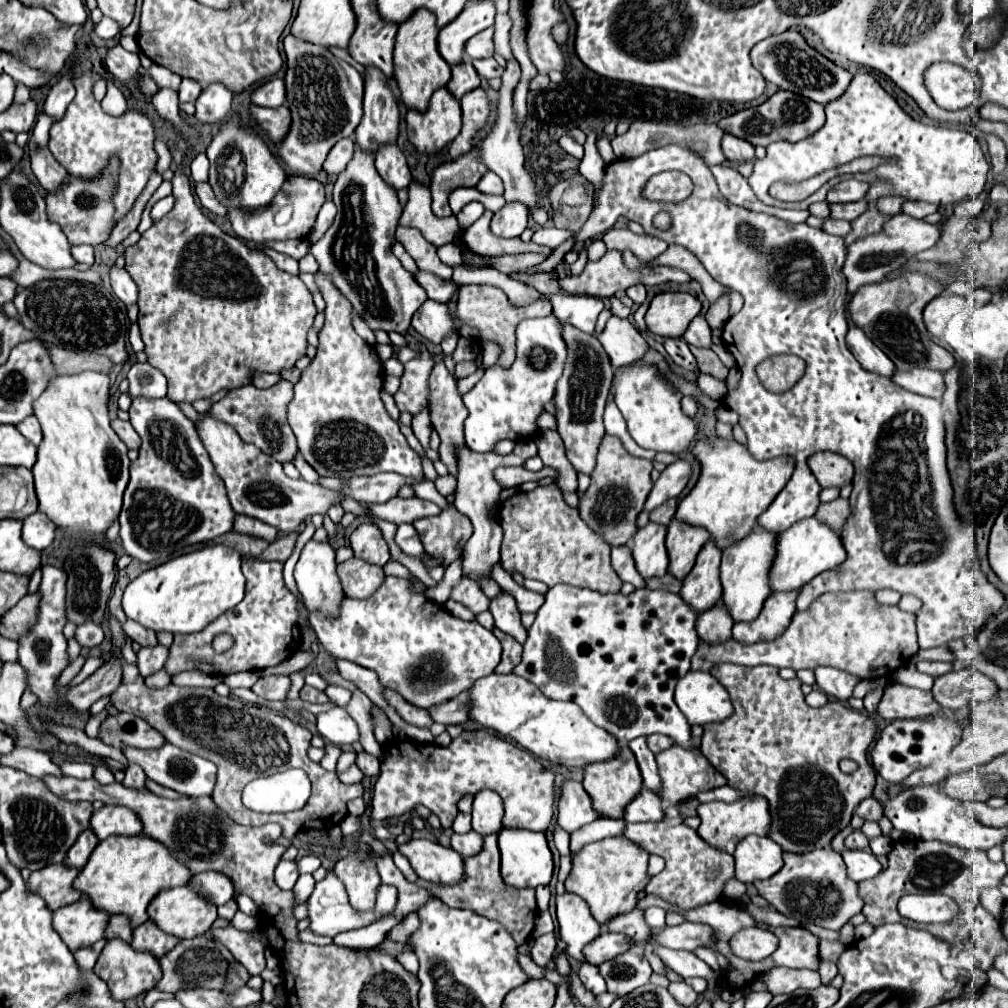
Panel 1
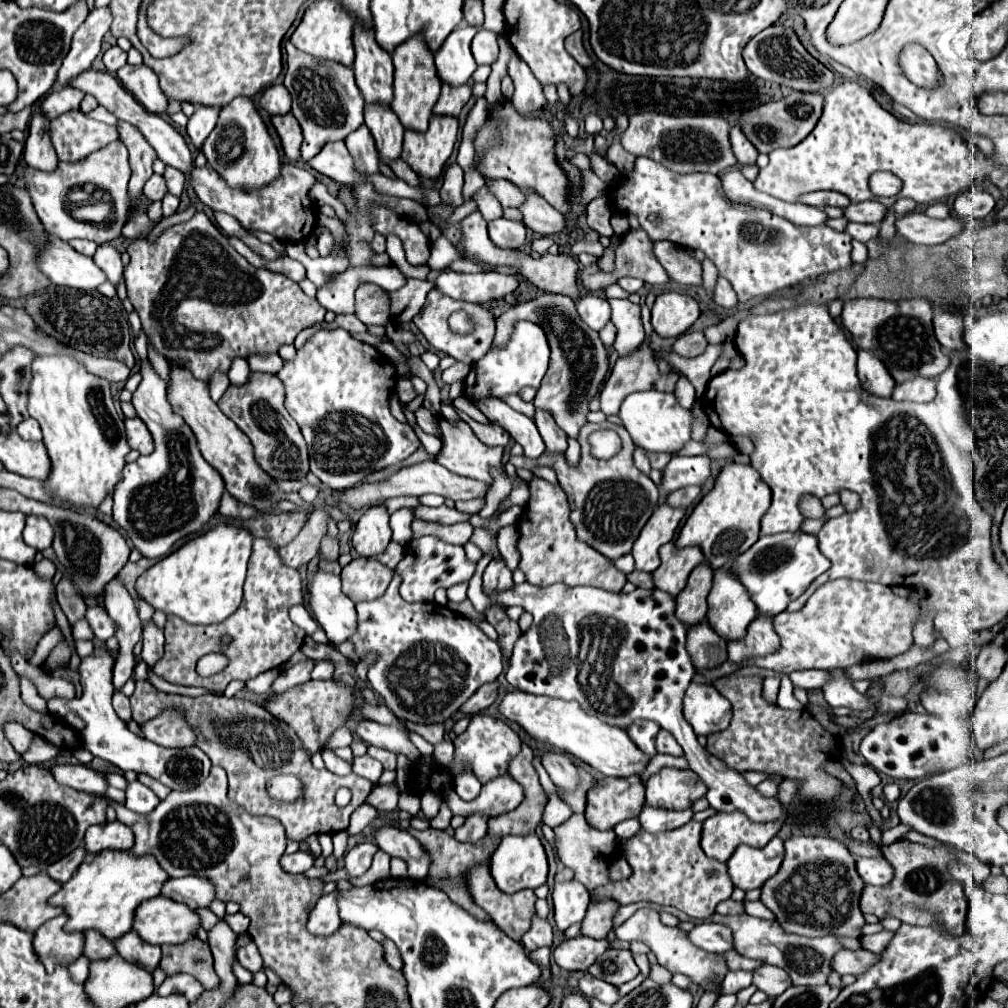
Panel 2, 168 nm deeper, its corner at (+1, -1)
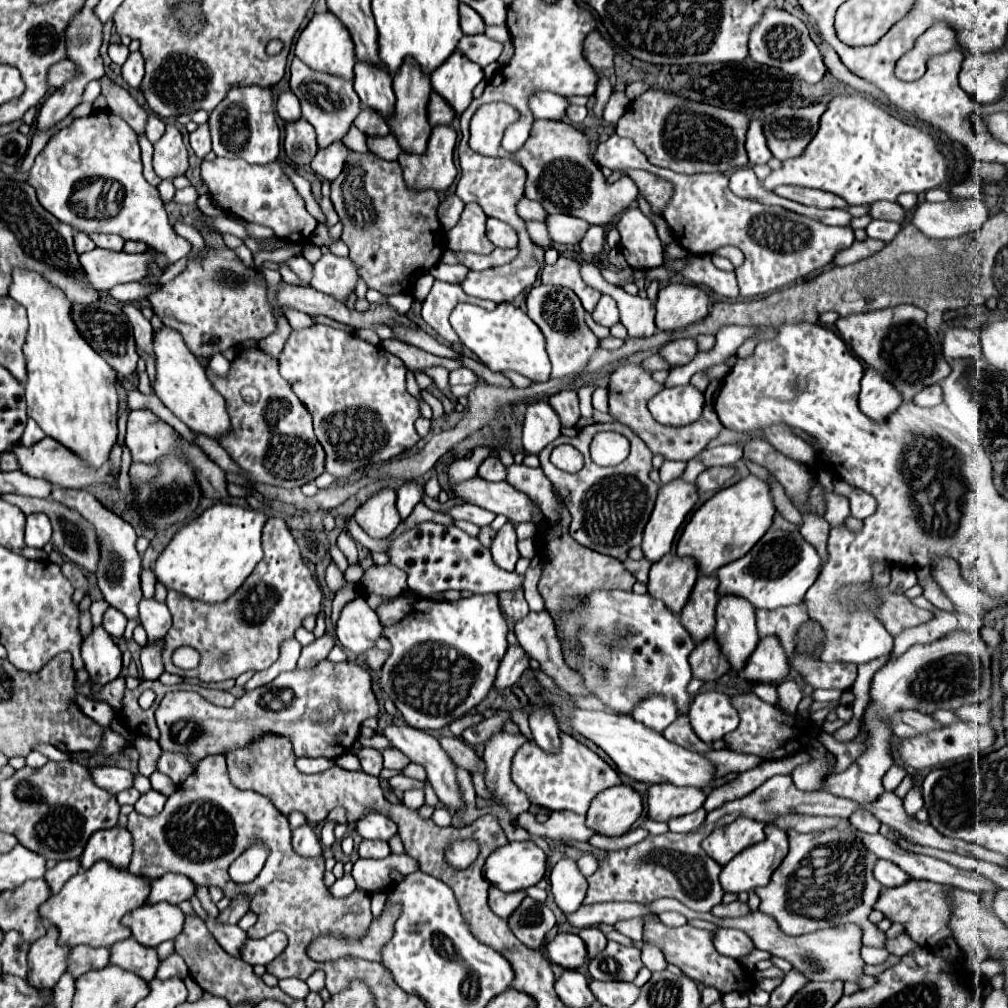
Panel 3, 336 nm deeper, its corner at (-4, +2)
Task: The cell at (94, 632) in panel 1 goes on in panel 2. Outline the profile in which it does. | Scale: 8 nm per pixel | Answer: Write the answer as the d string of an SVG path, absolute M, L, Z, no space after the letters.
M99 605L89 607L85 619L89 621L89 627L91 627L95 639L99 639L99 641L107 641L109 637L113 637L113 633L115 633L115 625L113 625L113 621L109 619L109 615L107 615Z

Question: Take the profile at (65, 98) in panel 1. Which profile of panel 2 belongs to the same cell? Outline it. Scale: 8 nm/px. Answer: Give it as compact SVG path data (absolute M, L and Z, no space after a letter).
M109 7L93 9L89 13L83 27L79 27L75 31L71 51L63 59L63 67L59 69L59 75L57 75L59 87L67 87L71 79L75 79L77 75L81 75L83 71L87 71L91 67L93 59L101 51L101 41L103 41L105 33L109 31L109 27L111 27Z

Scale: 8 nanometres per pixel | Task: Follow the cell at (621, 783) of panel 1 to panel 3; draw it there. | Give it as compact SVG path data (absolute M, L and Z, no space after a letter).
M620 784L600 792L586 814L586 824L602 836L620 836L642 814L642 798L630 786Z

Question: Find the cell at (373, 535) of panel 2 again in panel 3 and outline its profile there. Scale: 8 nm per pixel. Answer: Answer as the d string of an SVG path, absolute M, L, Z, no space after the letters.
M380 488L354 512L358 526L372 538L388 538L400 524L396 510L396 490Z

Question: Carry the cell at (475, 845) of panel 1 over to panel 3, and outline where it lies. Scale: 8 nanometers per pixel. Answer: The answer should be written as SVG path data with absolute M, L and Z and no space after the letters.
M498 732L492 736L488 744L484 744L484 762L486 762L486 786L492 790L494 800L502 800L502 806L508 808L514 816L530 808L528 796L516 788L516 784L510 780L510 762L516 754L516 750L526 742L528 738L518 732Z

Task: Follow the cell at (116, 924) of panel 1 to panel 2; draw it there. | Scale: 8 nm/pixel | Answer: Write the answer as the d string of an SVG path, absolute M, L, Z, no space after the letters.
M87 931L85 933L85 951L83 951L83 955L87 955L91 961L107 959L115 953L117 953L115 943L111 939L101 935L99 931Z

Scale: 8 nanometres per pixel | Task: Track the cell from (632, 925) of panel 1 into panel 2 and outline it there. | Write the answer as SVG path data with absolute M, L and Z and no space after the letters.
M639 909L629 921L625 921L623 925L619 925L615 929L615 935L623 941L641 941L645 943L655 955L657 955L657 961L671 973L683 973L683 975L689 975L693 979L693 983L697 985L703 985L709 977L715 977L717 981L721 981L727 973L727 967L725 967L725 961L721 955L715 955L715 953L707 953L707 951L701 951L697 949L695 945L689 943L687 939L687 933L677 927L667 927L659 921L659 913L653 911L653 909Z

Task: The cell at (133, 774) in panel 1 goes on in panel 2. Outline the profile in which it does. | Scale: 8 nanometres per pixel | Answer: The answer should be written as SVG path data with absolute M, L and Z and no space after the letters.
M131 781L125 789L125 805L137 813L149 813L157 807L159 797L139 781Z

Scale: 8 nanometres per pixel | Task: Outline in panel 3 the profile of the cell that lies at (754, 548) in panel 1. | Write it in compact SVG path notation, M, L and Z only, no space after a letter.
M722 596L716 606L714 640L728 658L732 672L744 668L758 644L754 612L754 606L738 596Z

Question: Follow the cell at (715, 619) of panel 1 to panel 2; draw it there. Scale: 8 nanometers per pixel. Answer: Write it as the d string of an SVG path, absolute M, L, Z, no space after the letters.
M701 621L697 627L689 627L687 651L697 669L713 669L727 659L727 641L707 621Z

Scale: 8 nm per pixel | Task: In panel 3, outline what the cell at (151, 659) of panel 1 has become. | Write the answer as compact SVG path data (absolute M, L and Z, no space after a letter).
M142 598L142 602L140 602L140 620L142 620L142 626L144 626L150 642L156 642L156 640L164 638L170 624L172 624L172 616L168 612L168 606L154 600L154 598L152 600Z

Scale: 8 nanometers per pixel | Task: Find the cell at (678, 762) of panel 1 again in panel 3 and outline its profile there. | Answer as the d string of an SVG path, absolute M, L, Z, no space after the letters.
M654 784L648 788L648 818L668 822L702 808L706 792L700 788L678 788L672 784Z

